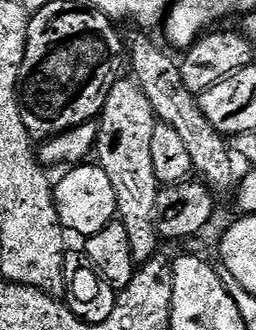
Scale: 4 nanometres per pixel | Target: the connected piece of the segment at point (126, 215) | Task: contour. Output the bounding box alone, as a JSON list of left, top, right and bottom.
[95,79,158,265]

